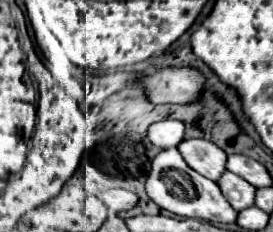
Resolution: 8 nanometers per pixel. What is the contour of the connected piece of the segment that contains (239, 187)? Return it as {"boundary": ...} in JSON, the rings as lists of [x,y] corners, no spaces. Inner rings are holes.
{"boundary":[[[224,172],[224,176],[218,180],[220,190],[224,190],[224,196],[230,200],[232,208],[236,212],[254,206],[254,196],[256,196],[256,188],[248,182],[244,182],[240,176],[232,174],[232,172]]]}

